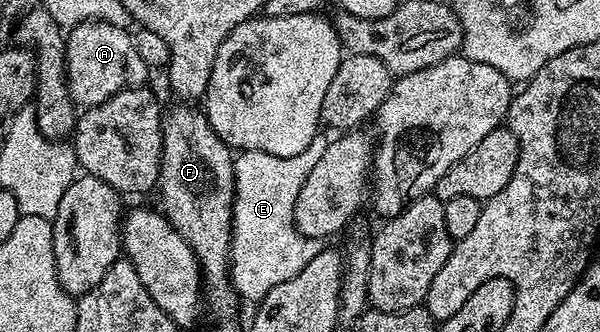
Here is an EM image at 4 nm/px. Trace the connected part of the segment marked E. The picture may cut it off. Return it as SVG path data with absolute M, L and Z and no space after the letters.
M317 132L301 154L289 158L261 150L242 150L235 155L236 203L232 205L230 277L232 289L241 299L259 303L274 284L298 276L322 249L321 239L308 238L296 227L294 204L298 192L302 192L302 184L306 184L306 176L310 176L310 168L318 164L329 141L327 133Z

